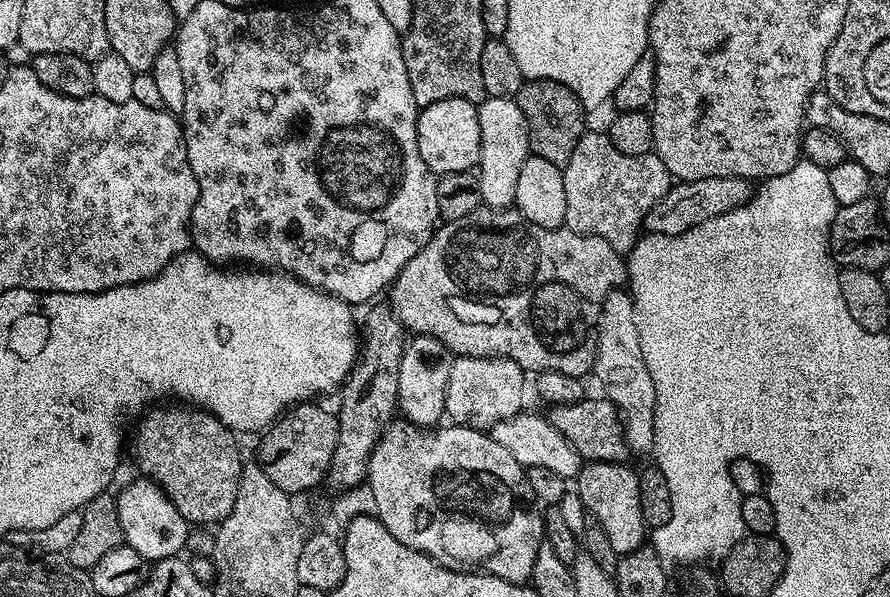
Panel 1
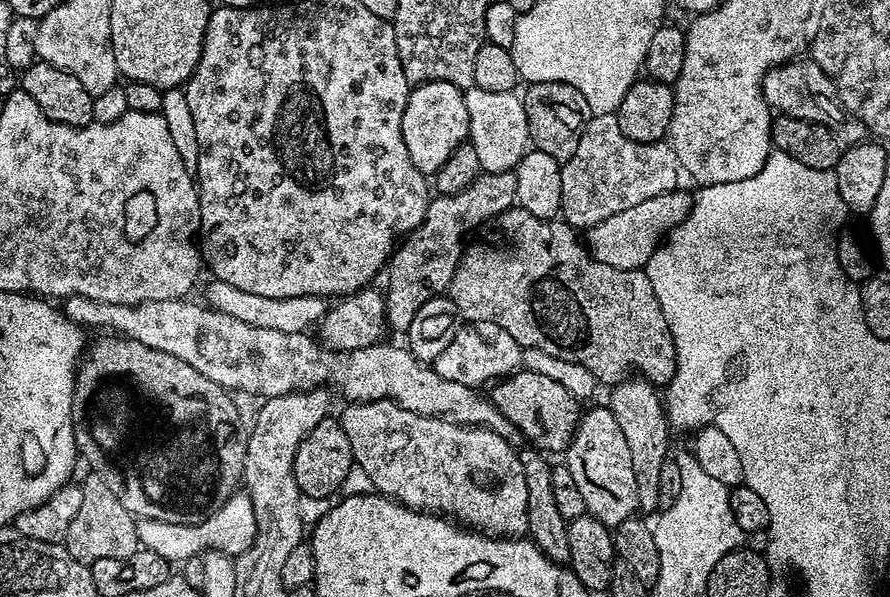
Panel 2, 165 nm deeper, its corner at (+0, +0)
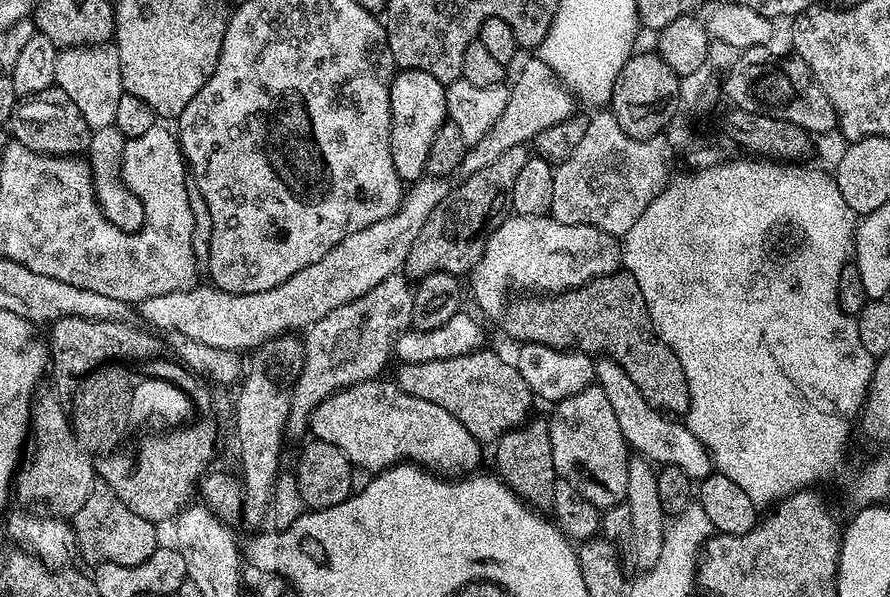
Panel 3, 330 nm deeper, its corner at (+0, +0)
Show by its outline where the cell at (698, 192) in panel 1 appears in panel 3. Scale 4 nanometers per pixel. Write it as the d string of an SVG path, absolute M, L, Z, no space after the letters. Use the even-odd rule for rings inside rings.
M509 215L490 234L484 247L484 253L472 268L472 300L488 316L496 315L505 309L504 299L508 296L508 284L512 288L521 288L524 294L559 294L565 290L575 290L590 283L597 276L609 276L622 264L622 244L609 232L599 232L594 226L585 224L563 224L547 216Z

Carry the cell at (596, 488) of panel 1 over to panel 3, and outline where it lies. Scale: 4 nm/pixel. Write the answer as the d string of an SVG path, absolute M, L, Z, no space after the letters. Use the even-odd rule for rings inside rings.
M593 386L578 390L578 394L559 401L553 408L556 409L548 420L548 433L557 477L570 482L586 502L594 502L601 510L625 503L630 447L606 394L600 387Z

